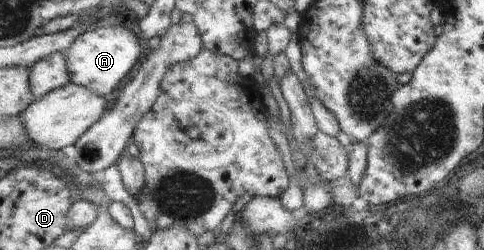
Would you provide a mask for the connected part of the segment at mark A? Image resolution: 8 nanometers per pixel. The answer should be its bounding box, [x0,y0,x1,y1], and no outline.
[65,21,142,97]

